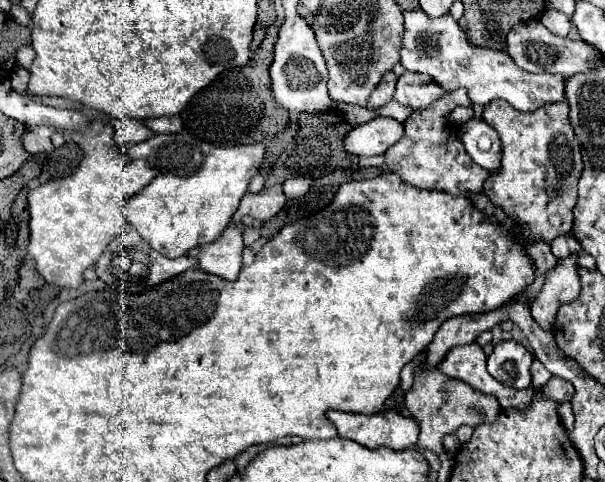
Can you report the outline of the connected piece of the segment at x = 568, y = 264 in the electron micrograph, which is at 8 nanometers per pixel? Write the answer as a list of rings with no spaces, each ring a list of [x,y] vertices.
[[[576,256],[558,260],[558,266],[546,274],[542,290],[530,304],[530,314],[534,322],[544,330],[552,330],[558,308],[574,300],[578,294],[580,294],[580,276]]]

